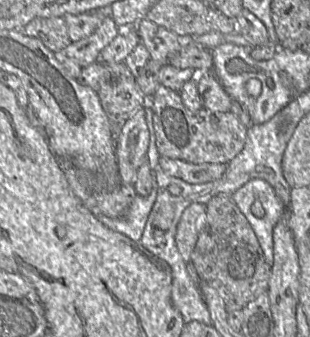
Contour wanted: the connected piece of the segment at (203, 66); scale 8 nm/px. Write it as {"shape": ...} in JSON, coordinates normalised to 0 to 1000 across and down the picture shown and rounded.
{"shape":[[[574,107],[587,142],[545,172],[542,190],[574,205],[687,214],[687,157],[619,122],[623,107]]]}

